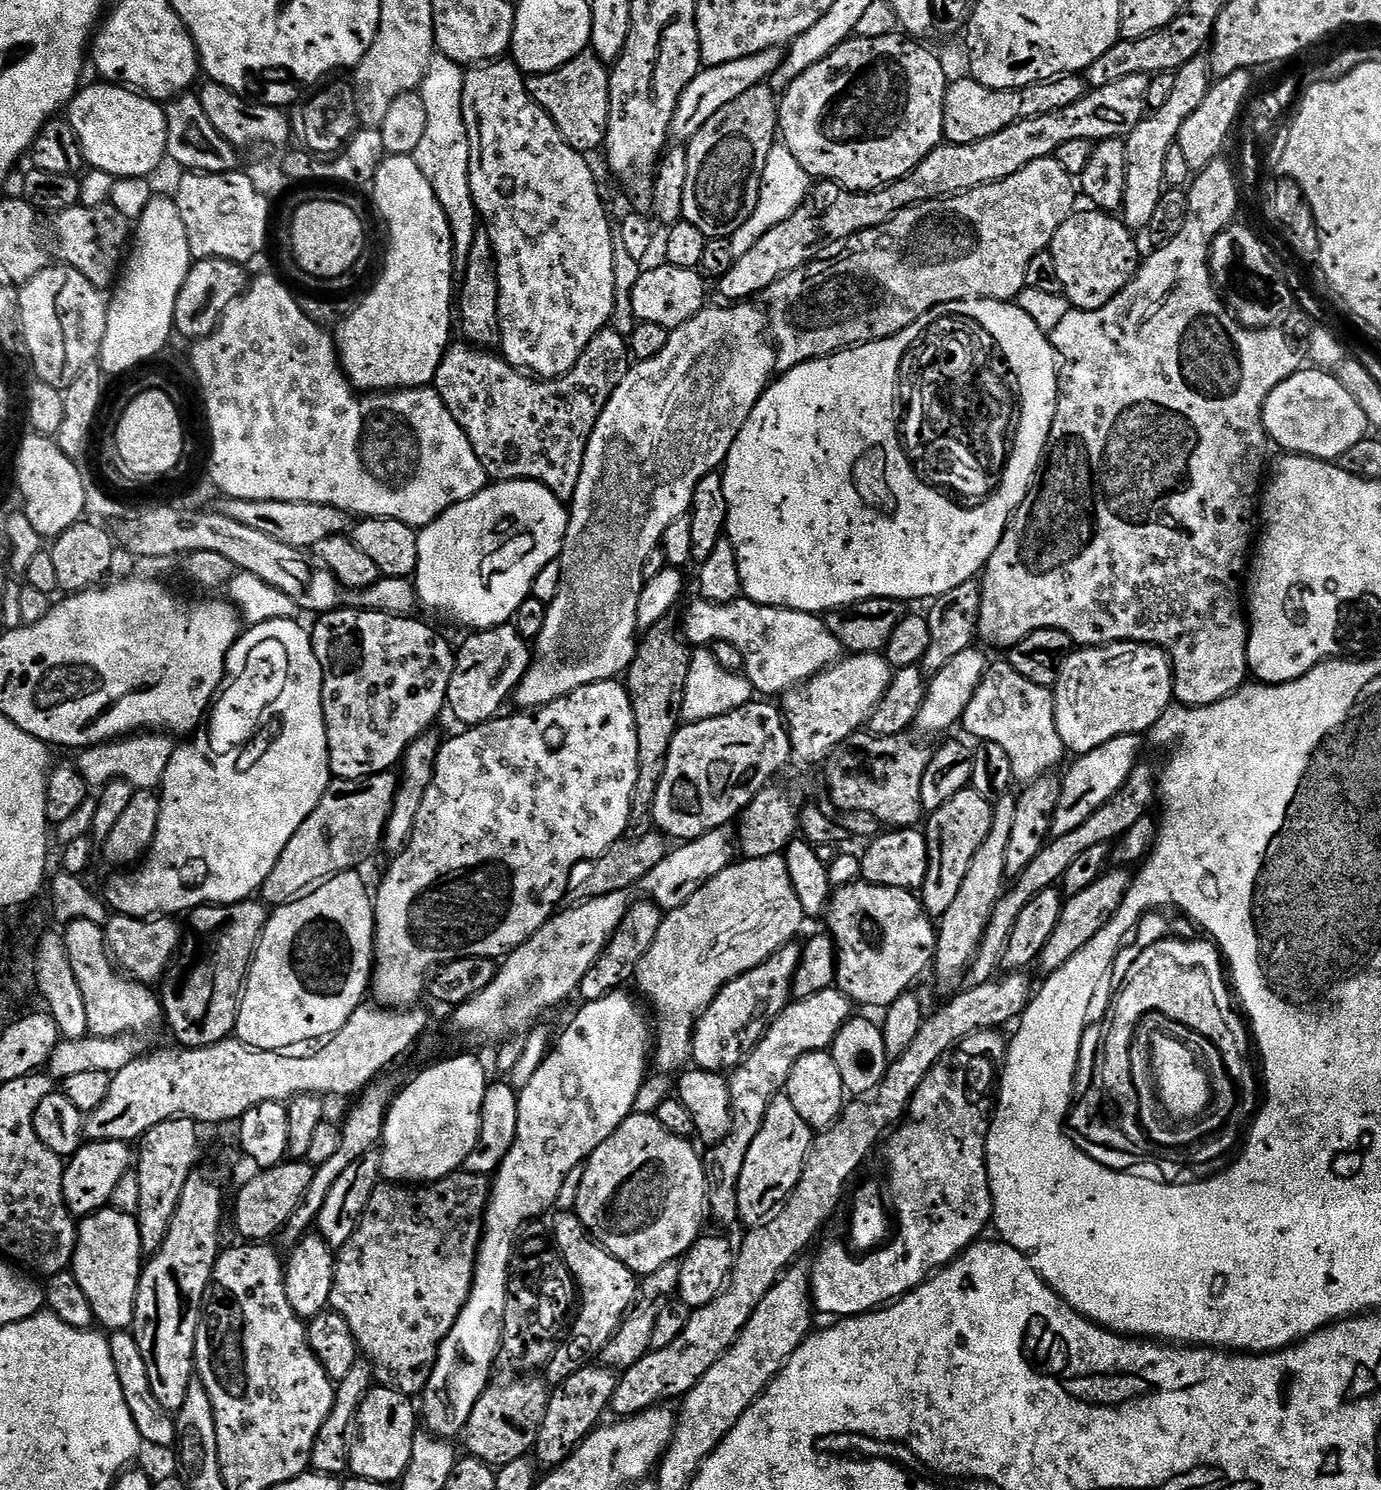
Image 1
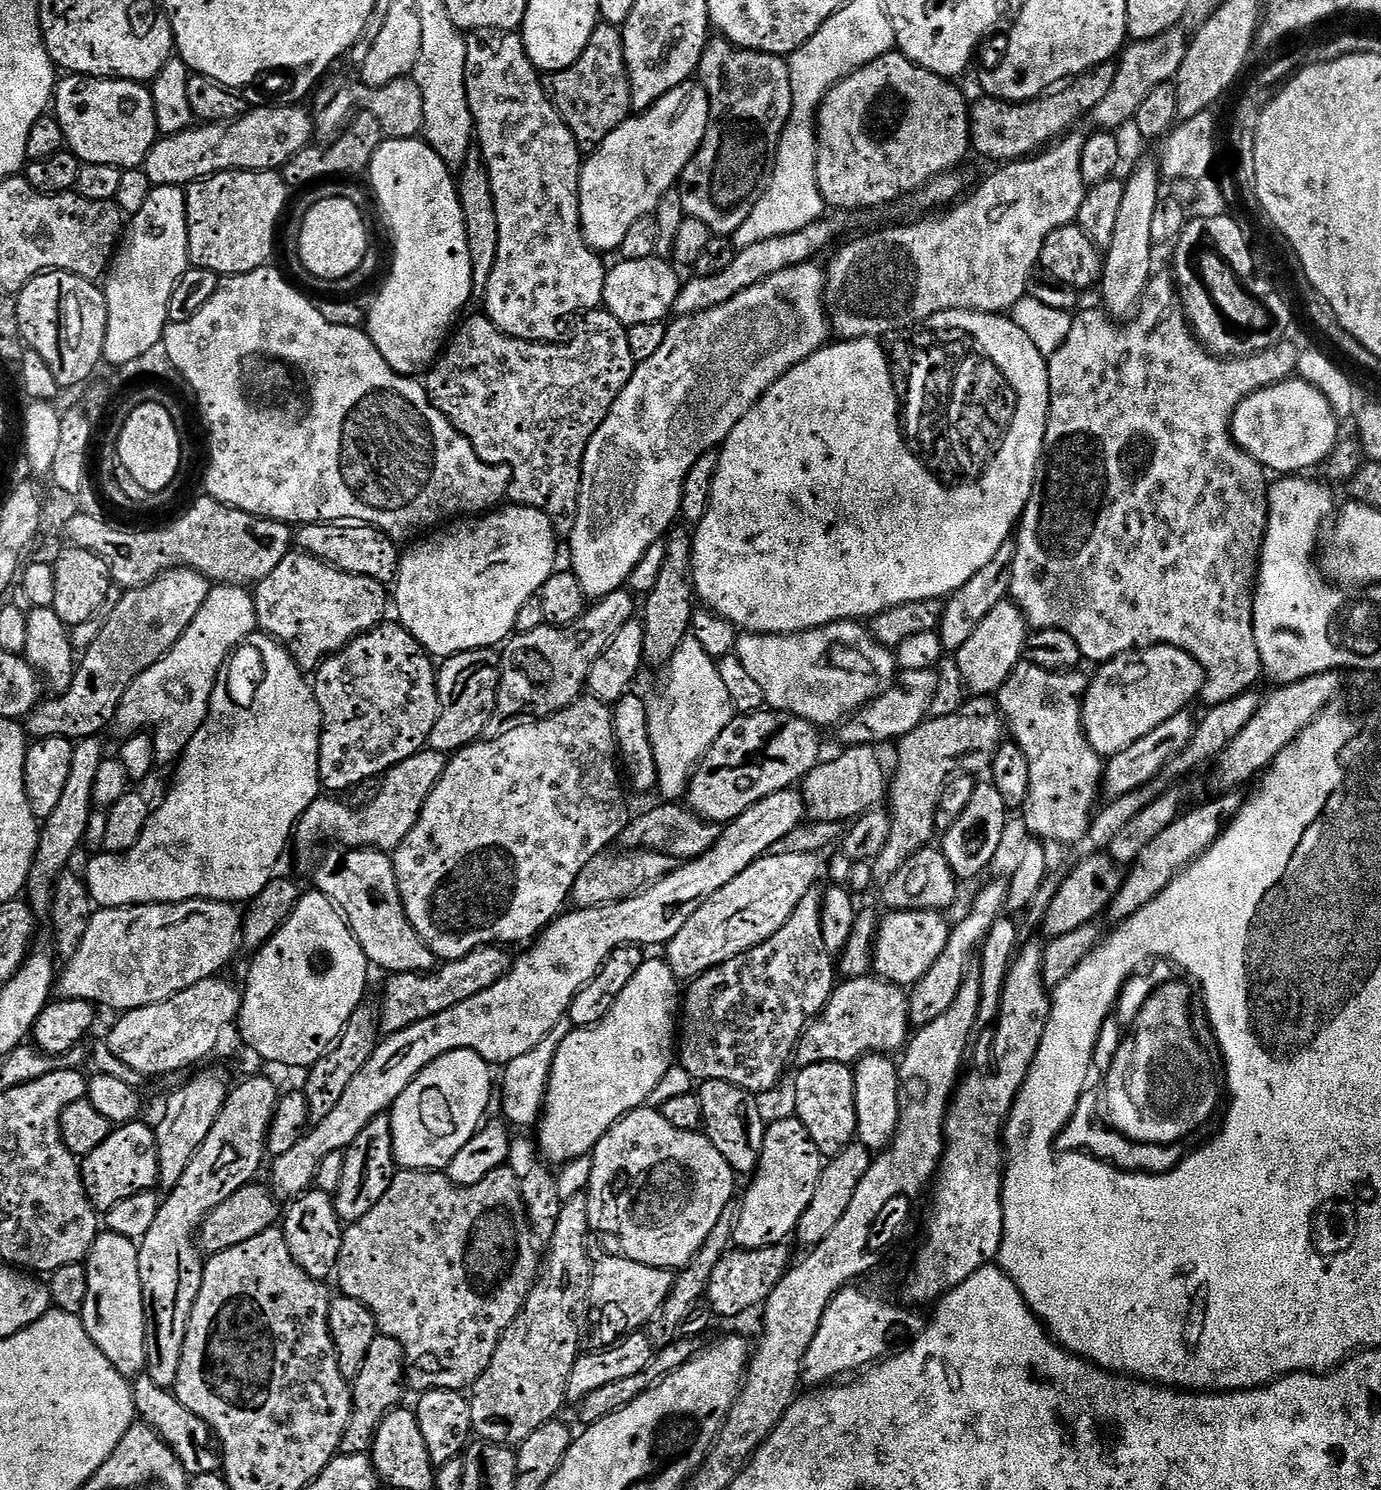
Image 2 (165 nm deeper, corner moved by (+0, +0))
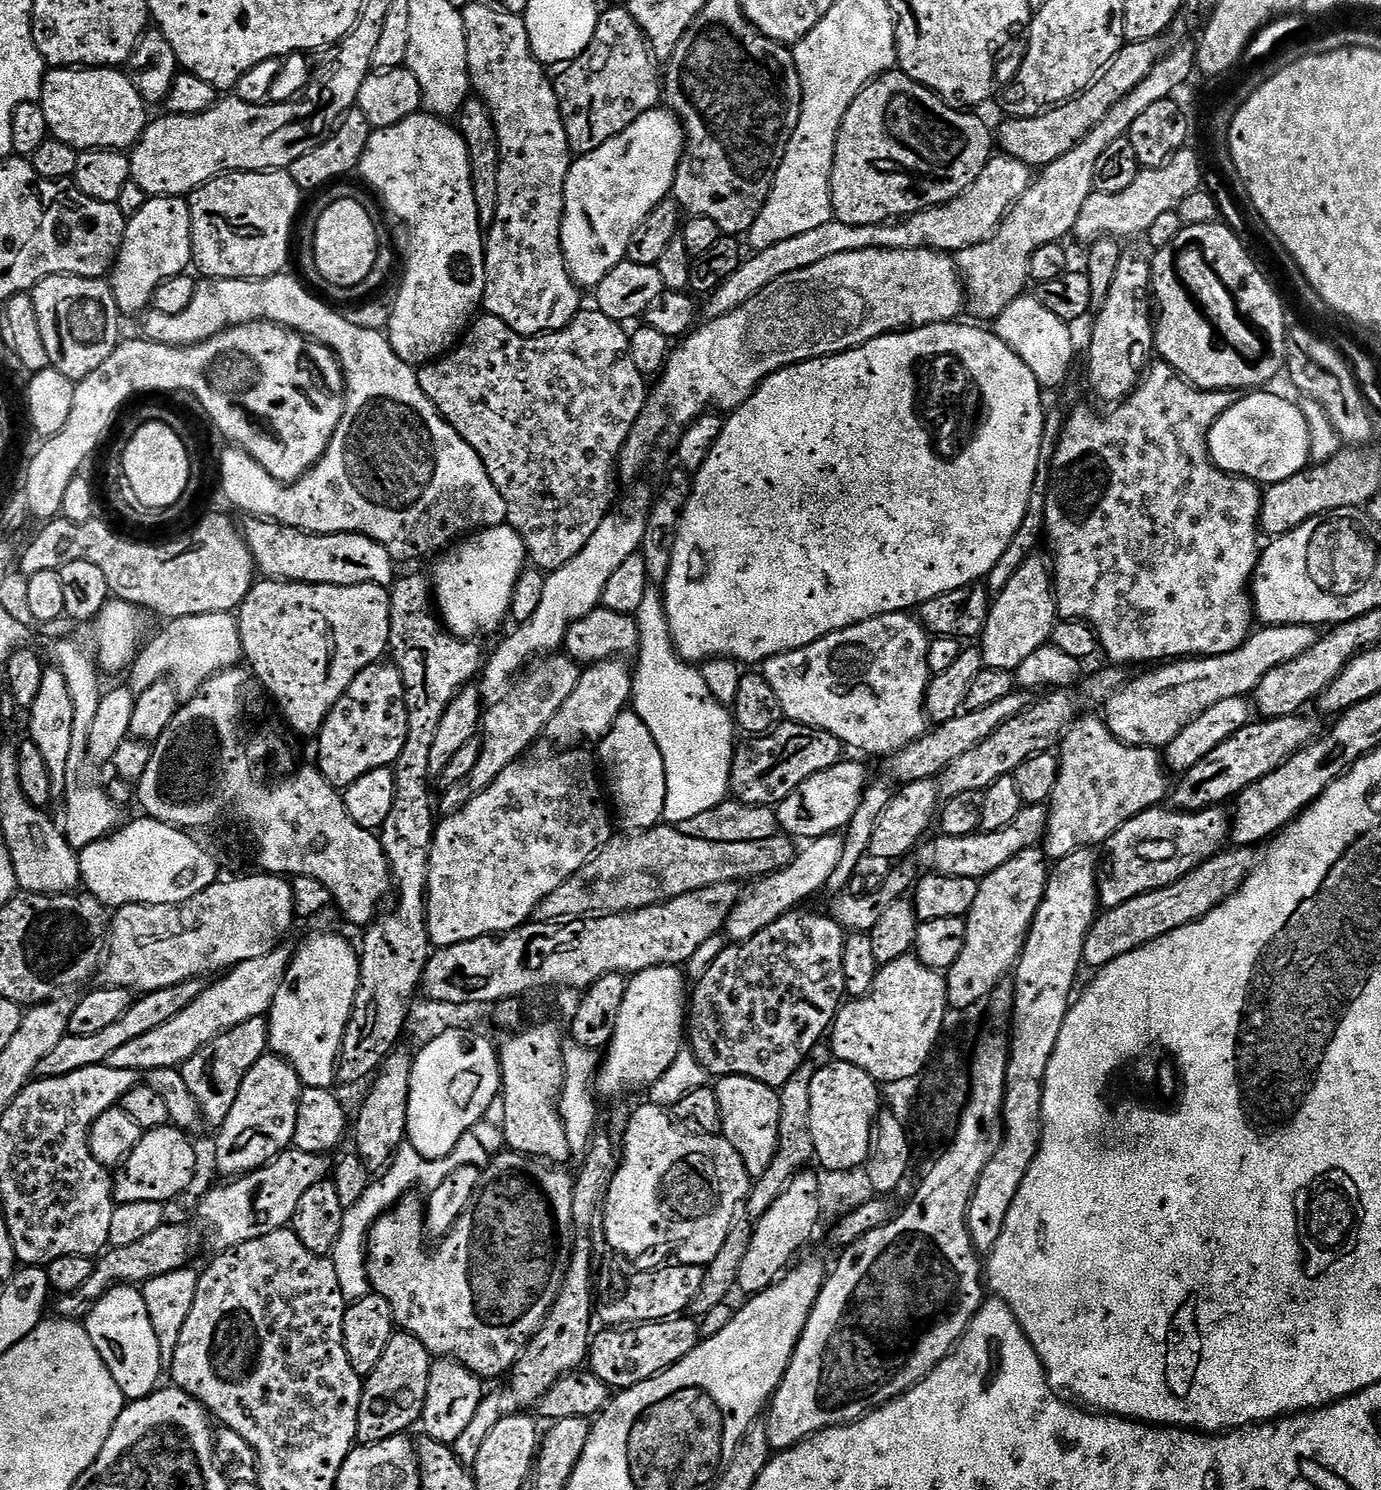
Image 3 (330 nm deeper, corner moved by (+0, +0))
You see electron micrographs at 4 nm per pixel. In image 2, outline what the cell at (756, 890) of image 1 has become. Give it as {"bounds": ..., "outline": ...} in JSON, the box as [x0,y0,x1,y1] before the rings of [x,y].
{"bounds":[666,851,820,982],"outline":[[[777,851],[766,855],[746,866],[734,882],[726,882],[714,898],[694,910],[690,922],[686,922],[686,926],[682,926],[666,945],[666,959],[677,981],[691,982],[703,972],[758,946],[777,932],[794,914],[798,902],[806,898],[810,889],[817,887],[820,864],[814,857],[812,852],[786,854]]]}

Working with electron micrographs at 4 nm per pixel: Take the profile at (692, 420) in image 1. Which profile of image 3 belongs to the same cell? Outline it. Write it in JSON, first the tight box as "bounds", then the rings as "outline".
{"bounds":[618,248,966,480],"outline":[[[867,248],[866,250],[854,250],[850,254],[834,254],[834,258],[822,258],[822,262],[814,262],[814,266],[806,266],[802,270],[794,270],[790,274],[786,274],[782,278],[778,278],[774,282],[770,282],[770,286],[766,286],[766,290],[762,290],[758,294],[754,294],[754,298],[750,298],[750,302],[746,302],[742,306],[738,306],[734,310],[730,310],[721,316],[714,316],[706,320],[706,324],[688,333],[683,339],[684,348],[677,347],[675,351],[668,357],[668,364],[664,367],[662,375],[655,381],[654,387],[651,389],[648,401],[644,404],[642,414],[638,418],[638,422],[634,426],[634,430],[630,434],[630,438],[624,443],[624,449],[620,455],[618,472],[621,477],[624,476],[628,480],[632,480],[644,467],[648,464],[648,444],[652,444],[656,440],[656,436],[660,436],[668,427],[671,426],[672,420],[679,426],[687,426],[693,420],[697,420],[700,416],[705,415],[709,411],[719,410],[724,414],[731,414],[740,408],[748,401],[748,399],[756,393],[756,387],[766,379],[770,374],[774,374],[778,370],[788,368],[792,364],[801,364],[807,360],[823,360],[826,356],[836,356],[839,352],[848,352],[851,348],[861,348],[866,342],[870,342],[874,338],[884,336],[887,332],[898,332],[910,328],[921,328],[927,324],[946,324],[948,320],[957,319],[966,308],[966,285],[960,275],[960,269],[956,267],[955,259],[951,255],[933,252],[931,248],[919,248],[918,250],[898,250],[897,248]]]}

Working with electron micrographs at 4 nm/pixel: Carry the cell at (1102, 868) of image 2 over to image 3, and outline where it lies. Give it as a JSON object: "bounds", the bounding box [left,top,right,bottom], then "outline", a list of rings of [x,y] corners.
{"bounds":[1096,806,1230,910],"outline":[[[1168,806],[1147,808],[1142,814],[1130,818],[1130,822],[1122,825],[1106,842],[1108,876],[1104,870],[1097,871],[1096,874],[1099,907],[1107,910],[1114,906],[1122,906],[1122,902],[1130,902],[1130,898],[1138,898],[1138,894],[1146,894],[1150,890],[1158,890],[1178,882],[1178,878],[1190,874],[1199,864],[1221,851],[1229,840],[1230,812],[1227,807],[1203,808],[1200,812],[1182,812]]]}

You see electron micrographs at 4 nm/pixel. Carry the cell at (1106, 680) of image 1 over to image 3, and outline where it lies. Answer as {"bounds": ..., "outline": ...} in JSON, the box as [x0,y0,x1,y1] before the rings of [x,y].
{"bounds":[1102,624,1317,750],"outline":[[[1307,624],[1264,626],[1253,631],[1247,642],[1230,654],[1180,658],[1175,662],[1161,663],[1148,670],[1153,672],[1137,680],[1129,679],[1123,688],[1119,688],[1103,705],[1102,719],[1114,738],[1124,744],[1133,744],[1135,748],[1163,750],[1170,741],[1178,738],[1180,731],[1190,721],[1210,710],[1214,702],[1255,693],[1262,678],[1266,678],[1274,666],[1282,666],[1282,662],[1298,658],[1298,654],[1310,650],[1317,639],[1317,629]]]}

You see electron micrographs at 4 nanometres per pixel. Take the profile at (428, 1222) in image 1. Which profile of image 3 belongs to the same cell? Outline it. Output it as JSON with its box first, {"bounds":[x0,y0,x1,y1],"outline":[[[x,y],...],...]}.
{"bounds":[368,1150,578,1382],"outline":[[[504,1150],[497,1160],[495,1157],[488,1167],[481,1171],[480,1184],[476,1187],[476,1195],[473,1196],[472,1203],[460,1215],[458,1222],[447,1236],[439,1241],[440,1249],[437,1252],[428,1253],[424,1249],[426,1204],[421,1197],[419,1200],[416,1194],[404,1196],[389,1212],[384,1212],[379,1216],[372,1229],[368,1231],[368,1282],[375,1295],[386,1298],[386,1302],[390,1302],[390,1310],[396,1319],[397,1329],[409,1332],[411,1336],[418,1338],[418,1342],[422,1342],[422,1346],[426,1346],[426,1350],[432,1353],[433,1357],[460,1361],[462,1366],[466,1366],[475,1376],[479,1376],[481,1381],[489,1382],[488,1380],[496,1380],[499,1376],[507,1377],[524,1352],[525,1346],[531,1342],[533,1334],[544,1325],[544,1319],[548,1317],[548,1312],[554,1306],[554,1302],[562,1290],[562,1282],[566,1278],[570,1266],[578,1229],[574,1222],[574,1176],[571,1171],[569,1173],[564,1171],[568,1170],[537,1160],[534,1156],[524,1156],[521,1152]]]}

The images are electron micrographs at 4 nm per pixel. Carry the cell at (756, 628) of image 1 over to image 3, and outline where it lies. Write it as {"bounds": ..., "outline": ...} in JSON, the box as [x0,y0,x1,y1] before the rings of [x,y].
{"bounds":[762,612,929,758],"outline":[[[891,612],[858,622],[841,632],[832,632],[810,646],[772,656],[764,661],[762,671],[791,723],[821,728],[838,737],[841,745],[849,744],[868,756],[887,758],[929,731],[926,715],[929,643],[928,631],[915,615]]]}

